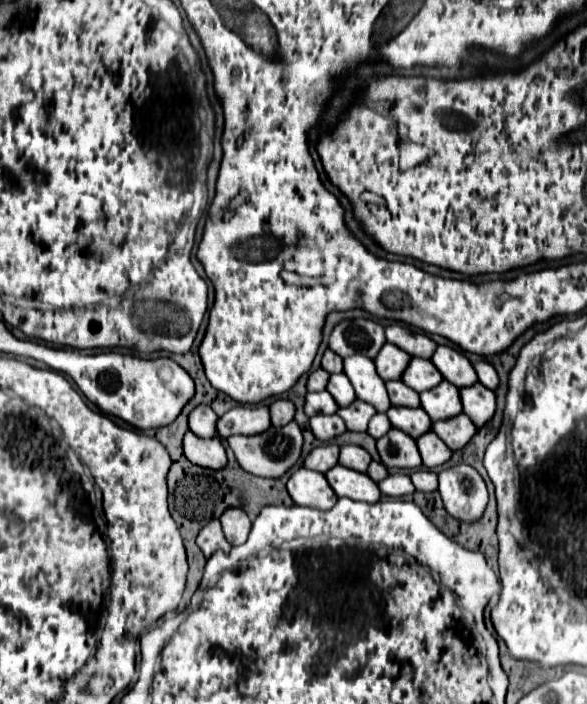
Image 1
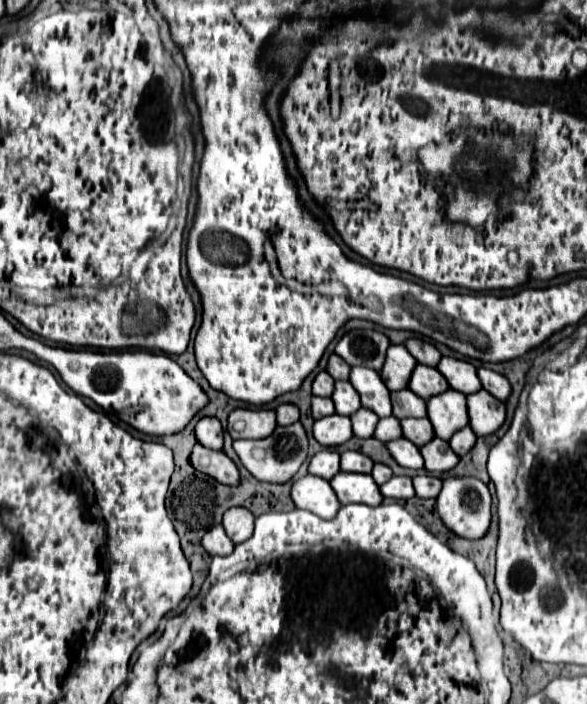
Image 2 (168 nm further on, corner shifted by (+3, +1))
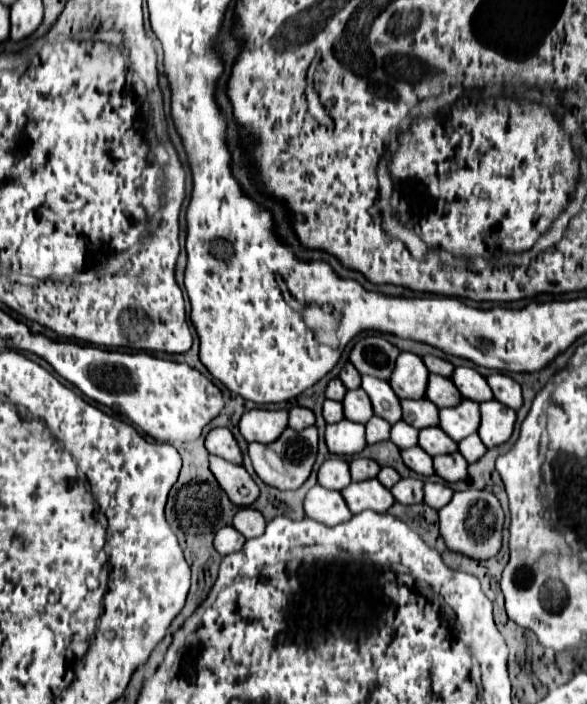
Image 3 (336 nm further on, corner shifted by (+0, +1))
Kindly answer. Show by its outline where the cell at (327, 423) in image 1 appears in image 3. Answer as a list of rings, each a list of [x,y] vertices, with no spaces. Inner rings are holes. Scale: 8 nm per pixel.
[[[341,419],[325,427],[325,441],[335,455],[355,455],[365,447],[365,427],[349,419]]]

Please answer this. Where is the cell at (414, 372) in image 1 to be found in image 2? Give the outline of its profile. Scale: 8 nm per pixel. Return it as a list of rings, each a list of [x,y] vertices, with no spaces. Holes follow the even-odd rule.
[[[418,365],[412,373],[410,379],[410,389],[422,397],[422,399],[430,399],[434,395],[440,395],[442,391],[448,391],[450,385],[446,383],[446,379],[442,379],[440,371],[434,367],[426,367],[426,365]]]

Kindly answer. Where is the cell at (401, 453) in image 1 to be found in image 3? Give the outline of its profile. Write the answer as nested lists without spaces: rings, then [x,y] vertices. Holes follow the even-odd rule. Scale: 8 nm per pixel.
[[[419,445],[409,447],[409,449],[403,449],[403,451],[401,451],[401,457],[403,457],[405,465],[407,465],[409,469],[413,469],[415,473],[419,473],[419,475],[429,477],[429,475],[435,473],[435,471],[433,471],[433,461],[431,461],[431,457],[429,457]]]

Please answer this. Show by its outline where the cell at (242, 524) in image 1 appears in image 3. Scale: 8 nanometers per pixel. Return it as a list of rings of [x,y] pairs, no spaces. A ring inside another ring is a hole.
[[[241,507],[235,517],[233,517],[233,527],[245,537],[245,539],[253,539],[263,535],[265,531],[265,519],[257,509],[251,507]]]

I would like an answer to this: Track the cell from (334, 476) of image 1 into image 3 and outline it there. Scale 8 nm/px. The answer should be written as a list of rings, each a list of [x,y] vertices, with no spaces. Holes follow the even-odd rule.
[[[377,479],[367,481],[353,481],[341,491],[347,507],[351,513],[361,513],[365,509],[373,509],[377,513],[385,513],[393,503],[393,495],[385,489]]]

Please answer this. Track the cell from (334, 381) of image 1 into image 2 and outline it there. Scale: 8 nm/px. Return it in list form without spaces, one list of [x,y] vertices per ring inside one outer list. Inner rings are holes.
[[[336,381],[332,401],[336,405],[338,415],[352,415],[354,411],[358,411],[362,407],[360,405],[360,395],[354,391],[350,381]]]

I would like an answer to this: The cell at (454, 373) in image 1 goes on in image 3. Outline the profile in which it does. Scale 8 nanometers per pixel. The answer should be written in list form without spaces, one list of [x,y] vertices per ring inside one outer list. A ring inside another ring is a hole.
[[[455,367],[451,379],[453,379],[455,387],[459,389],[459,393],[465,399],[473,399],[477,403],[483,403],[485,399],[493,399],[491,387],[487,385],[485,377],[477,369],[471,369],[471,367]]]

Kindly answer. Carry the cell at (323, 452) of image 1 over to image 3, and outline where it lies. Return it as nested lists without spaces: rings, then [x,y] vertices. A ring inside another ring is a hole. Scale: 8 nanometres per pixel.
[[[329,457],[323,461],[323,465],[319,467],[317,473],[317,481],[319,485],[323,485],[325,489],[335,489],[341,491],[343,487],[347,487],[351,483],[351,475],[349,475],[349,463],[341,457]]]

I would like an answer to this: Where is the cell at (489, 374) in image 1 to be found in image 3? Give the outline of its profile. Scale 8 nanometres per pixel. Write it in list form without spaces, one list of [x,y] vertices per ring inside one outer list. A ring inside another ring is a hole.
[[[493,373],[493,375],[487,377],[487,383],[493,389],[493,395],[495,395],[495,399],[499,403],[503,403],[503,405],[507,405],[507,407],[511,407],[515,411],[523,405],[521,387],[511,377],[507,377],[503,373]]]

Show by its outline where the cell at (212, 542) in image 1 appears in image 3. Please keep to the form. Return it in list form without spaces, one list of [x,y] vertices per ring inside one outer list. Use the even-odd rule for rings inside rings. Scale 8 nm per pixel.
[[[223,527],[215,535],[215,549],[221,555],[229,555],[229,553],[239,551],[243,547],[243,543],[245,543],[245,537],[239,531],[235,531],[233,527]]]

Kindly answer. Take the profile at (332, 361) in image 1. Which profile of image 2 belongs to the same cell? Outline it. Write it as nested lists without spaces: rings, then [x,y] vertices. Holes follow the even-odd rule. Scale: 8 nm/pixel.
[[[330,355],[326,371],[328,371],[336,381],[340,381],[340,379],[342,379],[342,381],[348,381],[348,377],[350,377],[350,365],[348,365],[342,357],[338,357],[338,355]]]

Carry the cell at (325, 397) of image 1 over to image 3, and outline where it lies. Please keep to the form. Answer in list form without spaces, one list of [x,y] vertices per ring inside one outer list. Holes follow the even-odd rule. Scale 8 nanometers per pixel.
[[[327,399],[327,401],[323,403],[323,417],[325,417],[327,423],[337,423],[337,421],[341,421],[341,419],[345,417],[341,403]]]

